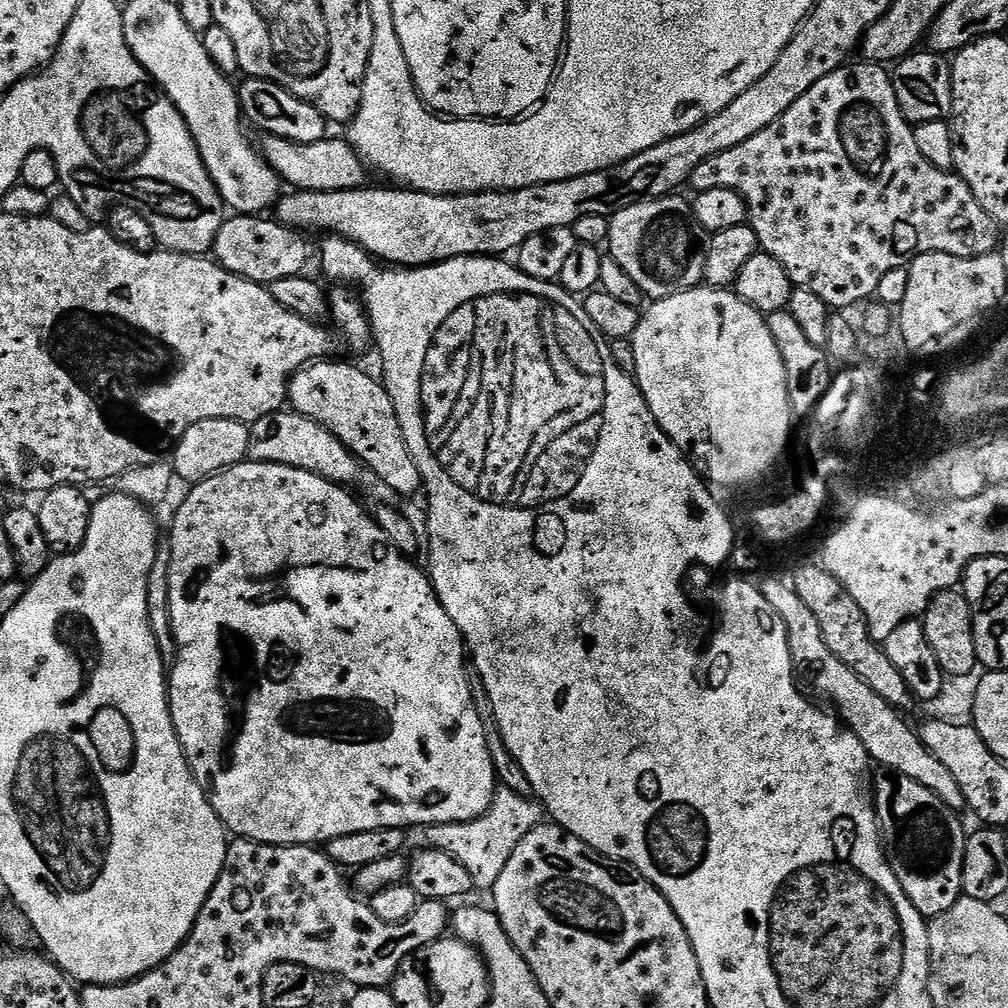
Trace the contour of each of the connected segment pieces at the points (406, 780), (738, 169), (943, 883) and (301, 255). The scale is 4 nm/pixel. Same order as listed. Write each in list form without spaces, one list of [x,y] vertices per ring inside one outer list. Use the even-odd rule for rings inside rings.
[[[245,462],[236,464],[232,468],[211,476],[208,480],[201,480],[191,489],[192,492],[180,504],[176,517],[172,520],[172,544],[170,543],[170,574],[168,575],[168,616],[172,619],[172,639],[174,653],[176,652],[176,665],[171,665],[168,676],[168,705],[174,722],[174,730],[180,739],[182,750],[188,759],[190,770],[208,795],[208,801],[213,810],[218,814],[225,829],[233,837],[253,840],[259,844],[307,844],[309,846],[324,846],[334,838],[342,838],[342,834],[358,834],[362,830],[378,830],[379,828],[411,829],[411,824],[427,826],[429,824],[457,824],[470,822],[486,812],[494,798],[498,781],[494,762],[490,758],[490,750],[486,746],[486,734],[482,726],[482,717],[474,706],[474,698],[470,694],[470,675],[466,667],[466,649],[464,639],[454,626],[454,618],[442,606],[436,597],[436,591],[431,579],[423,567],[420,568],[409,557],[404,556],[386,538],[379,524],[371,515],[364,513],[364,508],[351,496],[347,487],[332,484],[313,472],[298,470],[281,464],[257,464]]]
[[[852,62],[834,70],[826,78],[810,86],[810,90],[806,90],[806,94],[802,94],[802,98],[798,98],[798,102],[794,102],[794,106],[790,106],[790,110],[786,110],[786,114],[782,114],[778,122],[770,122],[766,130],[758,130],[758,134],[754,134],[754,138],[746,138],[742,146],[734,146],[734,150],[726,150],[714,158],[706,158],[706,162],[702,162],[698,170],[694,170],[690,181],[693,193],[715,188],[737,192],[746,202],[747,223],[752,225],[754,234],[758,234],[761,249],[778,258],[778,262],[782,262],[786,274],[790,274],[795,287],[810,290],[810,294],[818,294],[818,298],[822,298],[822,302],[826,302],[832,310],[844,310],[840,308],[848,308],[851,304],[863,305],[869,298],[875,297],[878,282],[882,282],[885,274],[890,274],[890,270],[907,268],[917,256],[922,254],[941,252],[954,254],[958,258],[978,258],[991,256],[998,248],[998,239],[996,240],[998,225],[990,218],[990,214],[986,214],[986,210],[982,210],[982,206],[978,206],[978,198],[974,198],[970,186],[966,186],[966,182],[957,176],[955,171],[939,168],[926,162],[926,158],[922,158],[922,153],[918,150],[918,142],[914,142],[913,125],[909,124],[898,106],[889,69],[878,64],[859,63]]]
[[[877,771],[874,776],[874,803],[876,806],[876,822],[880,826],[880,839],[884,842],[884,853],[888,855],[888,864],[894,870],[902,890],[906,890],[906,898],[926,918],[941,916],[954,902],[958,902],[963,893],[962,858],[964,857],[964,841],[966,831],[959,820],[957,809],[946,806],[938,794],[926,790],[914,778],[906,778],[897,772]]]
[[[232,214],[218,230],[214,245],[214,256],[220,267],[233,272],[243,280],[253,280],[256,284],[270,285],[278,278],[290,278],[301,275],[308,264],[308,244],[295,228],[269,220],[263,215],[242,216]]]

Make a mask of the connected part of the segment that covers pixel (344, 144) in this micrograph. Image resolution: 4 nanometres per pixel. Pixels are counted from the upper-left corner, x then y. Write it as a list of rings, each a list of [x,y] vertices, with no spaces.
[[[265,135],[262,155],[285,185],[302,192],[349,192],[365,187],[366,165],[347,139],[325,138],[309,144],[295,144],[286,138]]]

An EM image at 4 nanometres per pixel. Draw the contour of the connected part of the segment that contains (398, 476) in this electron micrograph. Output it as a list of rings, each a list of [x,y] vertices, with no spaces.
[[[325,358],[299,368],[288,382],[288,399],[291,411],[302,414],[314,422],[318,422],[330,434],[334,434],[348,447],[353,456],[360,459],[361,464],[369,473],[372,472],[392,492],[400,496],[412,496],[422,488],[420,471],[412,461],[410,450],[406,446],[406,438],[402,434],[402,426],[398,422],[398,414],[394,410],[394,402],[390,402],[390,394],[383,383],[372,376],[367,376],[360,368],[352,364],[331,364],[331,359]]]

